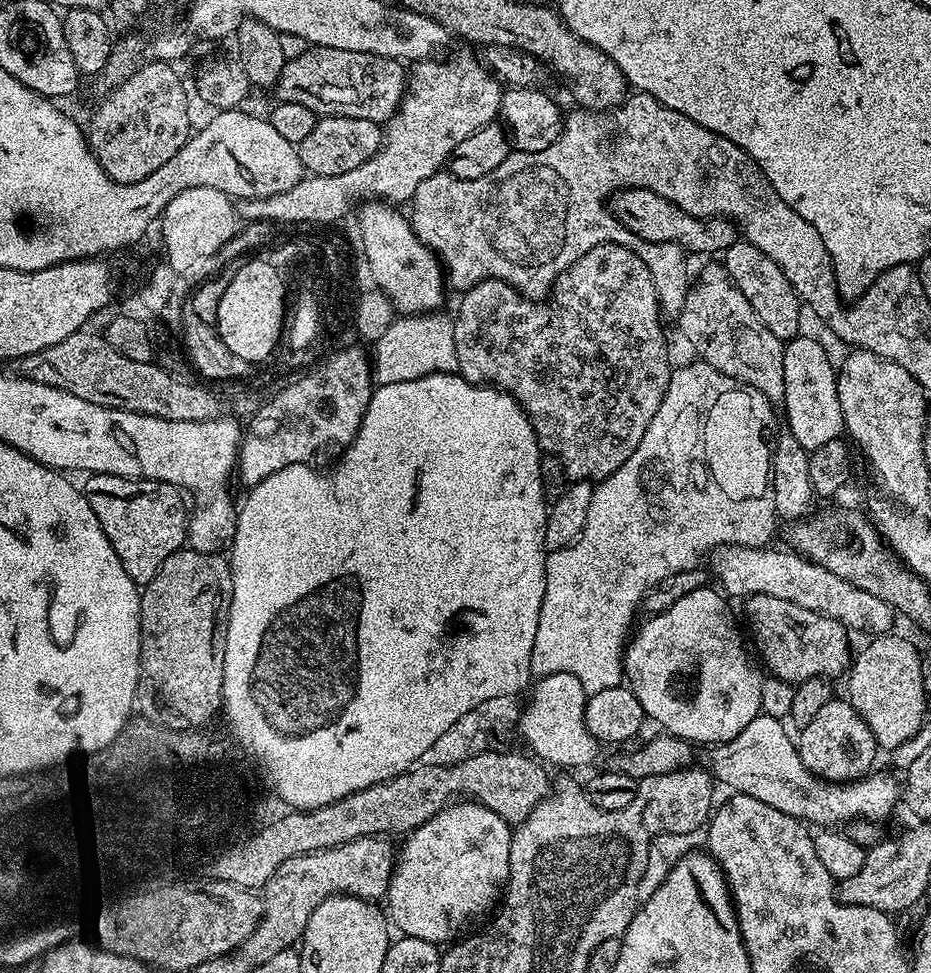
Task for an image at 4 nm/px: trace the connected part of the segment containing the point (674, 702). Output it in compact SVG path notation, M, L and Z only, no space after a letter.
M705 586L694 590L678 598L678 602L674 602L674 606L670 606L665 612L649 615L648 621L637 630L636 637L634 632L624 649L624 674L645 717L651 723L653 720L654 723L661 724L664 727L661 729L667 735L676 736L679 740L689 741L696 746L715 746L730 742L730 738L738 738L738 734L742 734L742 730L746 730L746 726L750 726L750 722L761 715L762 706L764 676L759 667L756 669L752 665L752 660L744 649L745 637L738 620L736 625L736 620L728 609L729 601L713 588Z

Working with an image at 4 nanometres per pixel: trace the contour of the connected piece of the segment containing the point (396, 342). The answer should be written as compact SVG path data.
M442 312L420 313L393 319L386 333L379 336L372 349L373 377L379 385L408 382L430 373L455 373L453 319Z

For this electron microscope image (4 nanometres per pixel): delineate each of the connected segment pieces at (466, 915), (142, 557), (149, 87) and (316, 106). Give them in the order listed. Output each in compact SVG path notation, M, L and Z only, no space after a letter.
M467 798L446 805L432 818L422 822L422 826L407 833L402 840L404 845L398 848L396 867L392 870L386 897L386 912L395 931L397 928L397 933L410 938L422 938L422 942L444 946L468 930L463 928L470 927L483 912L491 913L508 883L512 834L513 829L505 820L498 818L494 810Z
M97 472L85 475L83 480L82 491L88 497L90 510L94 510L94 518L98 518L106 538L110 538L122 570L138 586L148 584L162 562L185 547L190 512L187 507L184 509L181 489L161 480L135 480Z
M149 59L148 64L141 63L135 72L122 83L115 85L112 92L96 108L92 121L86 124L88 149L94 158L106 170L106 174L119 184L137 184L158 170L158 166L166 166L178 150L188 140L194 131L192 116L188 113L188 92L180 81L180 76L175 72L171 63L163 60Z
M309 46L298 58L284 61L275 92L277 101L298 102L314 110L317 117L366 118L366 122L383 125L392 119L406 94L406 68L401 61L378 54Z

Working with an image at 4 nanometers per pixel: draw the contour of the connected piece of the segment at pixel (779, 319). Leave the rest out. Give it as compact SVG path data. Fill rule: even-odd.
M740 238L737 239L734 246L730 246L722 253L722 268L728 273L736 288L742 290L742 294L746 294L752 309L758 314L758 318L762 318L766 330L770 330L770 334L774 334L774 338L778 342L787 342L795 336L801 335L800 308L802 309L802 301L796 291L792 289L792 284L786 278L786 274L782 274L778 262L774 262L766 254L762 254L762 250L758 250L758 246Z

